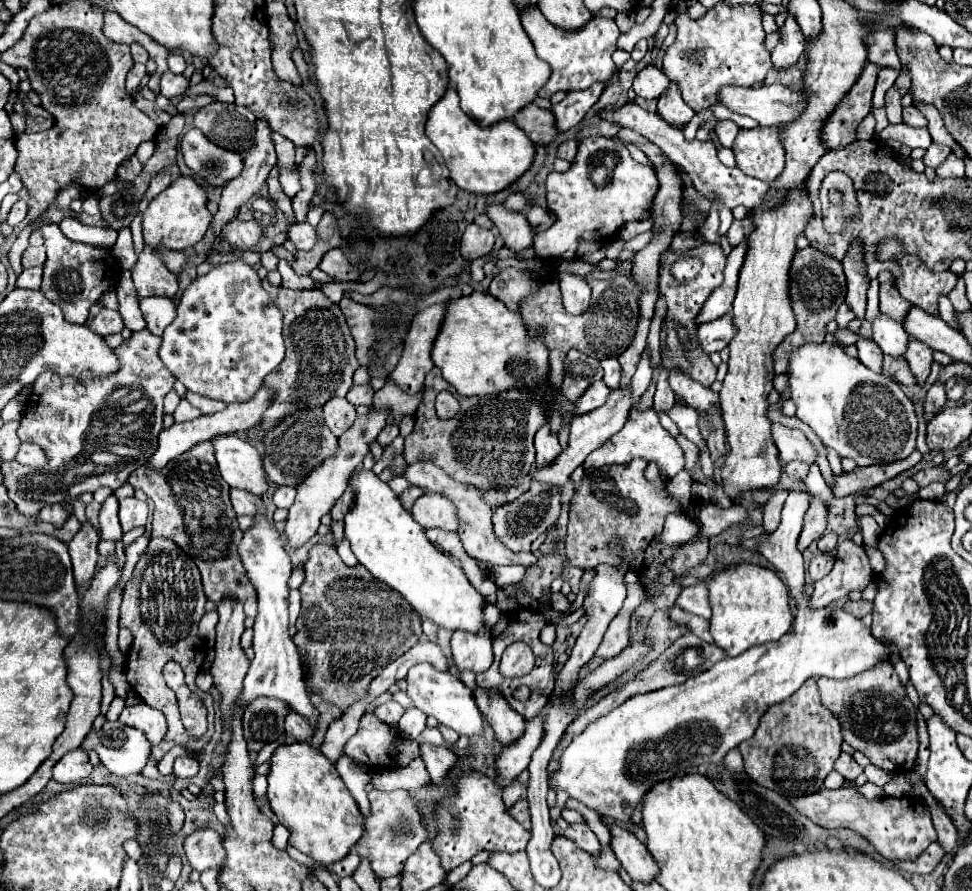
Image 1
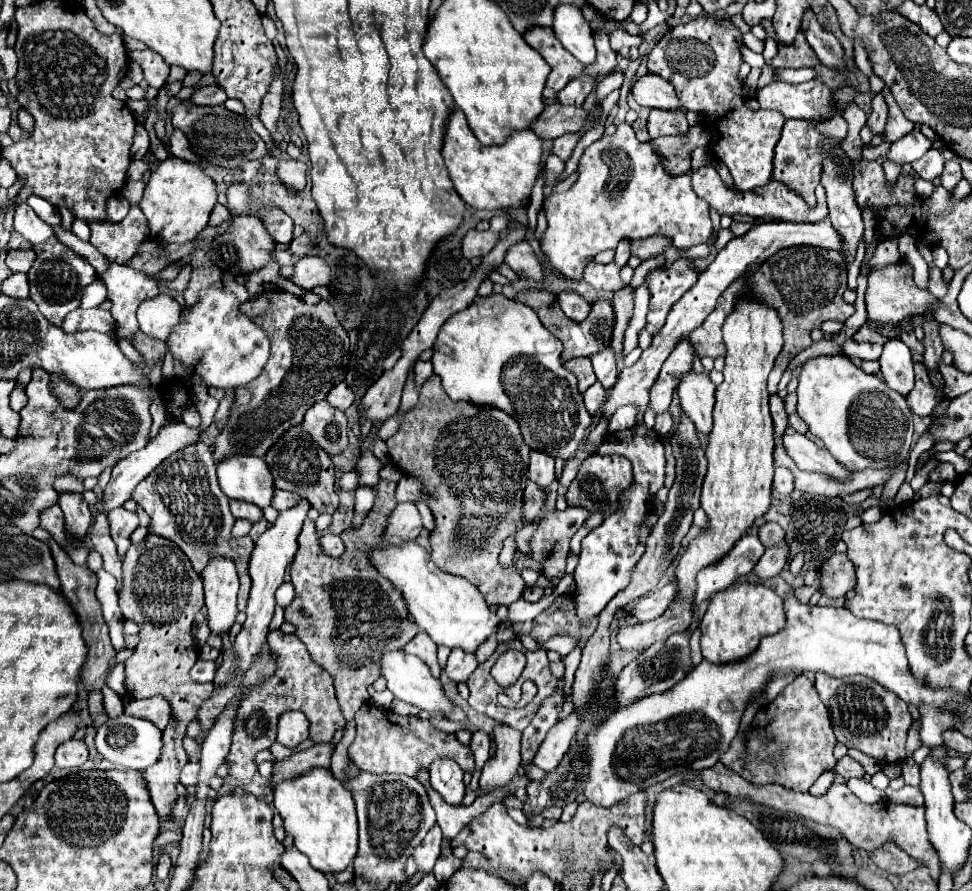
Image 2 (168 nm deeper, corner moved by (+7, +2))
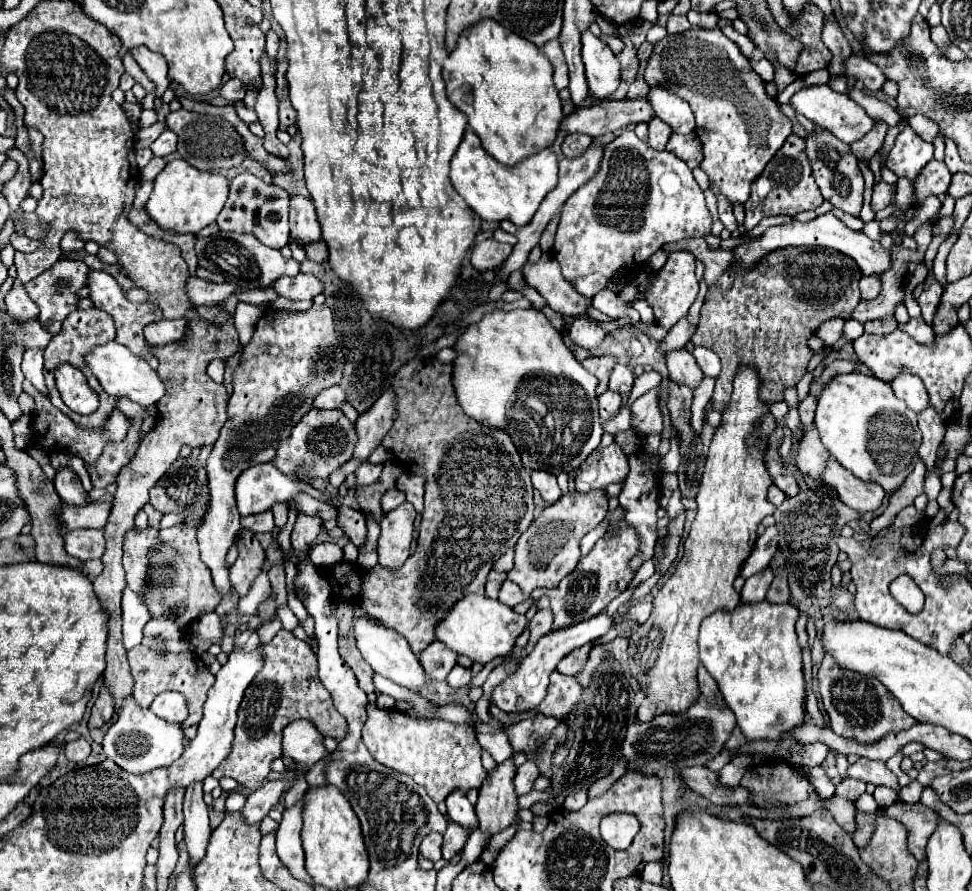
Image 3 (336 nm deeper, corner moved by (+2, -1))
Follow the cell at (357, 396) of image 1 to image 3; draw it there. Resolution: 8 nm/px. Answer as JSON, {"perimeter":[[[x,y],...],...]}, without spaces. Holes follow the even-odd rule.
{"perimeter":[[[338,385],[336,387],[328,387],[324,389],[318,397],[316,397],[316,407],[318,409],[338,409],[342,403],[346,403],[346,393],[344,389],[340,389]]]}

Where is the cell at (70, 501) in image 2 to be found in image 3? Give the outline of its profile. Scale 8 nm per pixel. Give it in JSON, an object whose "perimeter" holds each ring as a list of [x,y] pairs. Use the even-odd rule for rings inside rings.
{"perimeter":[[[60,469],[56,479],[54,479],[54,487],[60,495],[60,499],[68,505],[76,505],[76,507],[82,507],[86,505],[88,501],[88,495],[78,479],[78,475],[72,471],[72,469]]]}

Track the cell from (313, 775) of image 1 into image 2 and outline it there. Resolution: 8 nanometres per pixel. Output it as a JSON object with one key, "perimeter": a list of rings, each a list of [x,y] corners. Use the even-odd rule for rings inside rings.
{"perimeter":[[[313,768],[295,780],[283,780],[273,788],[275,808],[283,818],[283,828],[293,836],[295,848],[303,852],[311,866],[323,874],[345,870],[357,852],[357,816],[351,792],[329,770]]]}

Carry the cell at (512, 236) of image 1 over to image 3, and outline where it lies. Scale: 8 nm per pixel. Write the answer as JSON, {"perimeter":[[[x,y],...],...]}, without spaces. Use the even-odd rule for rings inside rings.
{"perimeter":[[[544,253],[536,263],[526,261],[522,267],[524,281],[534,287],[546,303],[562,315],[586,313],[586,297],[582,297],[572,283],[568,283],[552,255]]]}

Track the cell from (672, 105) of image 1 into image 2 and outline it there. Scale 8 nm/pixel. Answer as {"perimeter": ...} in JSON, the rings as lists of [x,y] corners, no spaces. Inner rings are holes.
{"perimeter":[[[651,110],[647,120],[647,130],[651,138],[659,136],[675,136],[685,134],[689,128],[685,112],[663,112],[663,110]]]}

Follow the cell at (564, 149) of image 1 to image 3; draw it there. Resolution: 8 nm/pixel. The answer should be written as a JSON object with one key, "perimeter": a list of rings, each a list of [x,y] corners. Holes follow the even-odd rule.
{"perimeter":[[[572,133],[566,135],[564,143],[562,143],[562,153],[564,157],[582,157],[586,153],[586,149],[590,147],[592,137],[588,135],[580,135],[580,133]]]}

